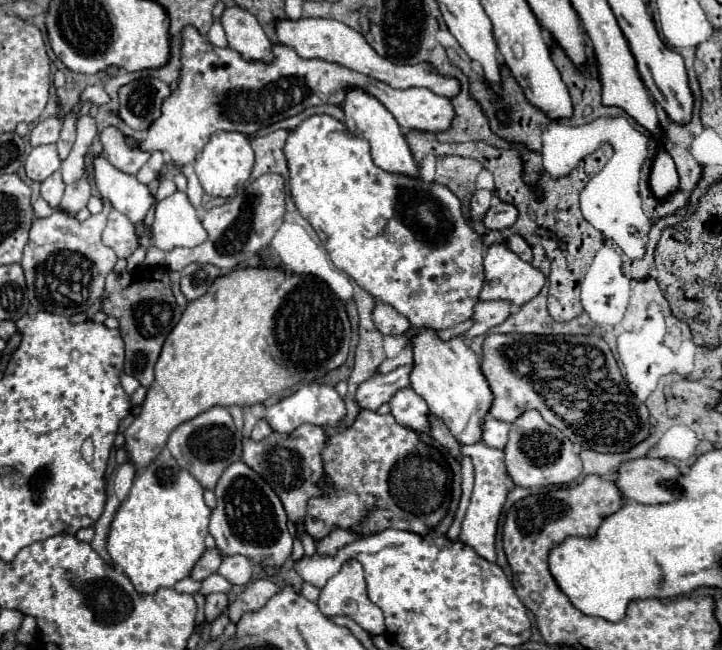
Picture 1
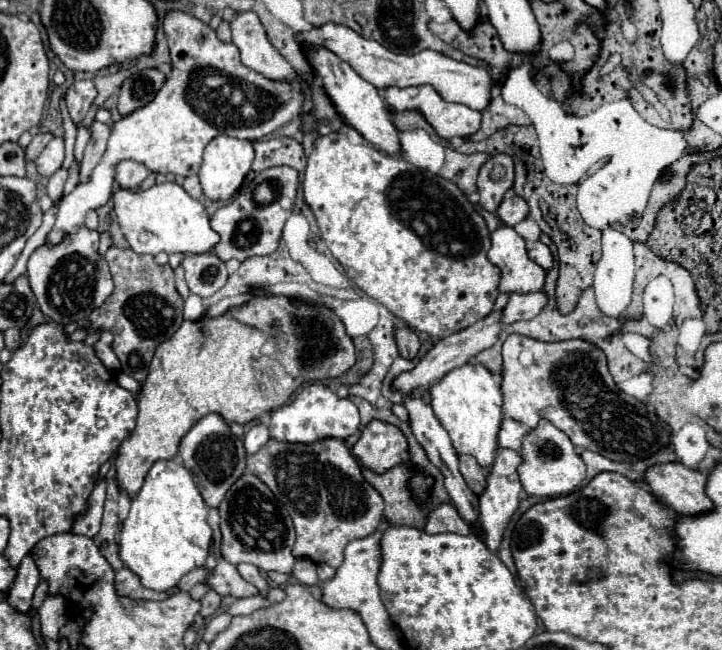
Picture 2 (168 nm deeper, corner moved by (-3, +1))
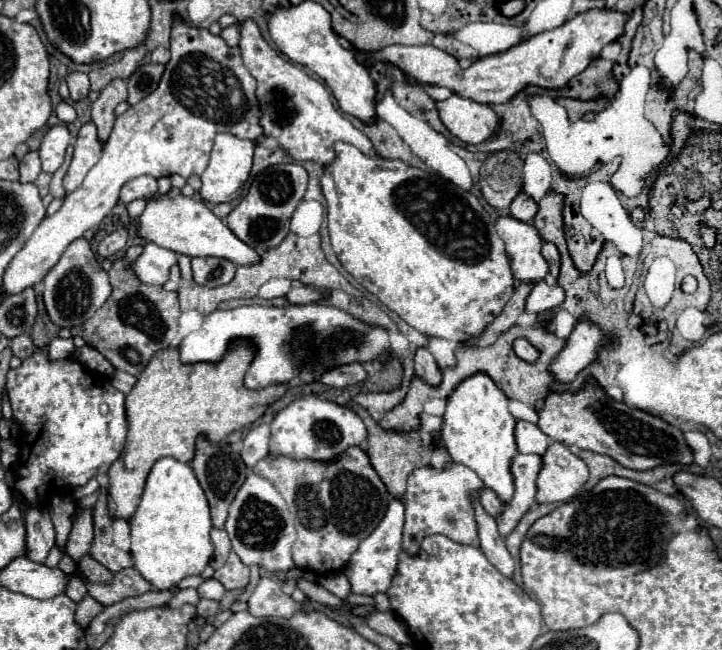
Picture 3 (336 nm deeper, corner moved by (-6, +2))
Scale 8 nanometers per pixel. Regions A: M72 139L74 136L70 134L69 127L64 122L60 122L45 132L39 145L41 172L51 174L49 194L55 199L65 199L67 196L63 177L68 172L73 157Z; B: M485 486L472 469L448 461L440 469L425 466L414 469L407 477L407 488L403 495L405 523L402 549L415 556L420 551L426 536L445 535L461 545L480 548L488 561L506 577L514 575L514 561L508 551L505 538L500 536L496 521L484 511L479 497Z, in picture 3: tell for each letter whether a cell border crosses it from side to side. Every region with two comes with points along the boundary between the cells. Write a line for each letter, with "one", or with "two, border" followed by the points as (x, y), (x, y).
A: two, border (71, 145), (65, 150), (64, 160), (51, 174)
B: two, border (478, 500), (472, 506), (480, 547)

